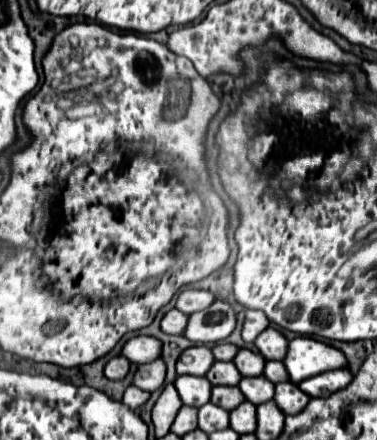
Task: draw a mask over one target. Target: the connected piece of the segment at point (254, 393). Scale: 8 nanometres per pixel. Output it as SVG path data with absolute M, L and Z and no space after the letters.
M254 376L254 378L242 378L238 388L242 390L242 394L246 396L248 402L252 402L254 406L268 402L274 396L274 384L264 378L264 376Z

